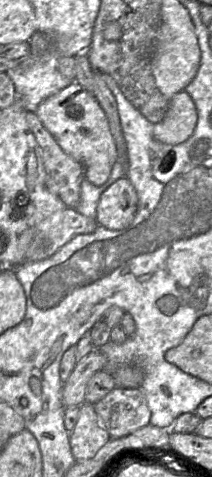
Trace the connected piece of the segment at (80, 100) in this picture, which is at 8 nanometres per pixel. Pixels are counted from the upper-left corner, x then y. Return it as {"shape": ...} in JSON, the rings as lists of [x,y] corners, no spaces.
{"shape":[[[72,82],[41,102],[35,114],[59,147],[83,166],[84,177],[88,182],[99,187],[108,180],[117,161],[117,149],[107,117],[90,92]]]}

